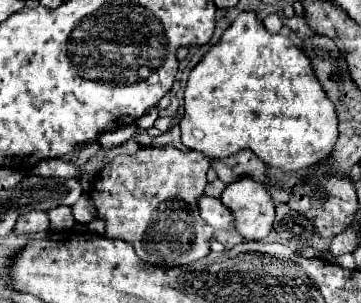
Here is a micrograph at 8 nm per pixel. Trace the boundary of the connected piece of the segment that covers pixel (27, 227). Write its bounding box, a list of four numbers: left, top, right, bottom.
[16,211,46,233]

